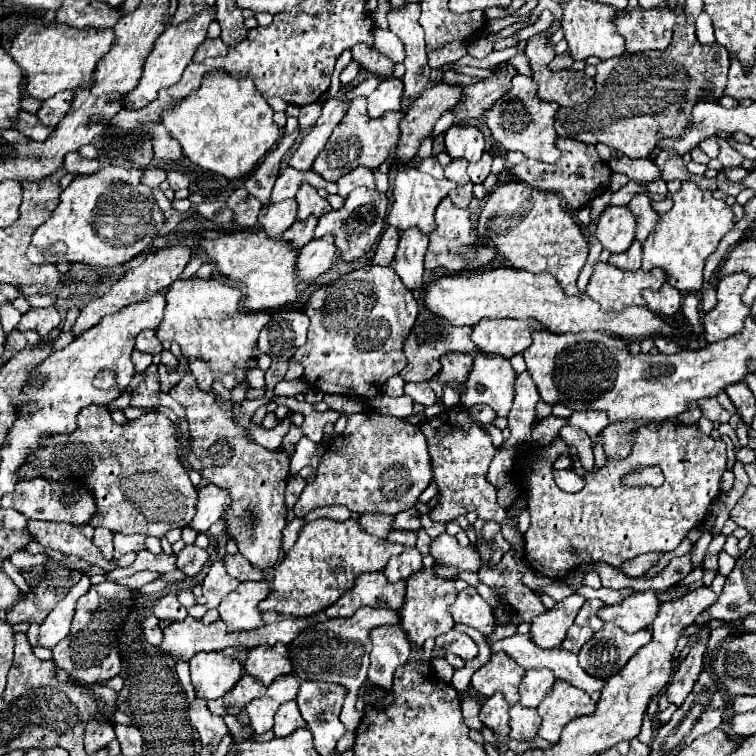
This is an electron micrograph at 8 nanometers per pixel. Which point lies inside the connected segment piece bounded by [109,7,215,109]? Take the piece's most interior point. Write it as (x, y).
(174, 50)

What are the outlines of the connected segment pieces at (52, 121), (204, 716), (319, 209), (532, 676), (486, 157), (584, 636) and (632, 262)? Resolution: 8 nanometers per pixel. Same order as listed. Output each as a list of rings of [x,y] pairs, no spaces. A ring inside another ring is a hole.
[[[65,91],[65,93],[59,93],[57,97],[41,101],[41,107],[37,111],[37,117],[41,119],[41,123],[55,127],[67,115],[67,111],[71,109],[73,97],[75,97],[73,91]]]
[[[195,697],[195,701],[189,705],[189,719],[193,727],[201,735],[201,745],[205,747],[217,747],[219,741],[229,733],[223,717],[215,717],[207,709],[207,699]]]
[[[307,183],[301,185],[301,189],[299,189],[299,193],[297,193],[295,199],[299,203],[299,213],[297,213],[297,219],[299,221],[305,221],[311,215],[319,219],[321,215],[325,215],[325,213],[331,211],[331,205],[327,203],[327,199],[321,199],[317,195],[317,189],[313,189]]]
[[[549,669],[525,671],[519,685],[519,695],[521,695],[519,703],[525,707],[537,707],[550,693],[554,682],[555,676]]]
[[[483,153],[483,157],[477,163],[471,163],[467,167],[467,175],[471,179],[471,183],[483,183],[487,179],[487,175],[491,173],[491,153]]]
[[[571,625],[569,631],[567,631],[565,641],[561,643],[561,647],[563,647],[565,651],[579,653],[579,649],[583,647],[583,643],[589,641],[591,635],[593,635],[593,629],[591,629],[591,627],[577,627],[577,625]]]
[[[635,241],[625,253],[621,253],[621,255],[611,255],[609,257],[609,263],[611,265],[615,265],[617,269],[631,269],[631,271],[637,271],[637,269],[641,269],[641,243],[639,241]]]

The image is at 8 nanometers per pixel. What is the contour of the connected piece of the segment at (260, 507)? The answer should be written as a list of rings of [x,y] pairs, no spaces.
[[[183,377],[171,397],[187,411],[193,453],[203,461],[201,477],[229,491],[233,503],[225,511],[227,533],[237,539],[239,553],[261,571],[271,569],[279,561],[281,531],[285,527],[285,487],[289,477],[289,457],[283,449],[269,451],[259,443],[251,443],[241,427],[235,427],[231,411],[221,409],[209,393],[197,389],[191,377]]]

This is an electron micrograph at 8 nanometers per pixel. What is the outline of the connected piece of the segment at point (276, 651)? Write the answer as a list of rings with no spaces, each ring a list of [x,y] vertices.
[[[273,645],[273,647],[255,647],[247,653],[245,661],[247,675],[253,675],[263,681],[265,687],[279,675],[293,673],[293,665],[289,661],[287,645]]]

